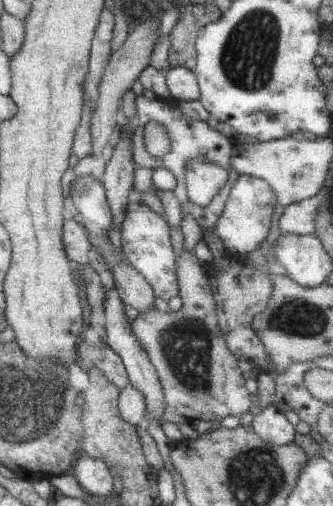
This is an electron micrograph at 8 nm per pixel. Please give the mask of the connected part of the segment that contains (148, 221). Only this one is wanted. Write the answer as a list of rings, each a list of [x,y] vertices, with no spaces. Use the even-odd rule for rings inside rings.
[[[135,197],[129,202],[122,224],[120,224],[121,250],[126,256],[126,260],[148,282],[154,296],[166,301],[179,294],[175,274],[175,257],[170,246],[168,227],[165,219],[154,214],[148,206],[138,202]]]

